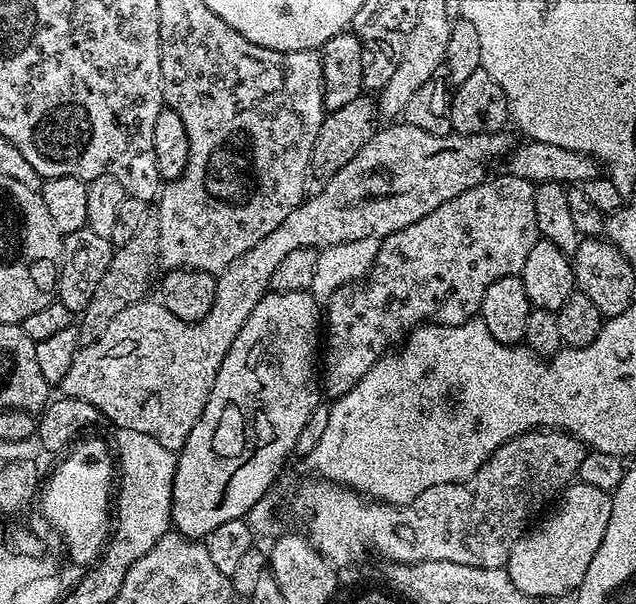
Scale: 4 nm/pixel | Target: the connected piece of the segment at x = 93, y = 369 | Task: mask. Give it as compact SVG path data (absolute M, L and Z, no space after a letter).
M389 123L386 124L389 125L386 127L386 129L381 129L378 128L376 132L374 132L373 138L368 141L365 146L361 148L359 151L359 155L355 155L355 159L351 159L351 163L347 163L347 167L343 167L340 171L338 171L333 178L330 179L330 181L324 182L320 186L321 189L318 191L317 194L314 195L309 195L306 196L305 200L301 202L301 204L295 206L293 210L291 211L291 215L287 215L287 219L283 219L283 223L279 223L279 227L275 227L275 231L271 231L271 235L267 235L260 241L259 243L255 243L255 247L251 247L250 249L247 250L243 255L239 255L234 261L231 262L231 264L228 265L226 269L222 269L219 276L217 277L217 286L215 287L215 301L211 303L211 309L207 311L207 315L198 321L184 321L183 319L179 319L175 315L171 315L171 311L167 311L167 307L163 307L160 303L160 300L153 299L153 301L149 301L150 299L142 299L140 301L136 301L133 305L129 305L124 309L123 311L119 311L118 313L112 314L108 318L109 321L105 325L105 330L102 331L101 334L98 335L97 338L94 339L93 342L90 343L90 345L85 345L82 344L80 348L78 348L77 354L75 355L75 359L71 363L71 367L67 367L67 375L63 375L63 379L61 380L61 384L59 386L60 392L64 394L66 397L74 397L75 399L83 399L87 403L91 403L96 407L96 409L101 412L102 418L107 422L109 421L114 421L116 424L116 428L118 430L120 429L130 429L131 431L139 431L143 432L144 435L149 435L151 438L155 439L156 442L161 443L163 447L167 449L172 449L174 451L179 451L183 447L183 443L187 439L187 435L191 433L191 427L195 425L197 420L199 419L199 415L203 413L203 407L207 405L207 399L211 395L211 391L213 390L213 384L215 383L215 375L219 375L219 367L223 363L223 359L227 355L227 351L231 347L231 343L235 343L235 335L239 335L239 331L243 327L243 323L247 323L247 319L251 315L251 311L255 311L255 307L260 303L261 298L265 296L267 290L269 289L269 280L271 279L271 275L275 271L275 267L279 267L279 263L281 260L283 260L284 257L287 255L291 255L291 251L295 251L296 249L316 249L318 251L322 249L326 249L329 245L338 245L339 243L351 243L355 239L367 239L368 237L376 237L378 239L384 239L389 237L391 234L393 234L395 231L399 231L403 227L407 227L411 223L415 223L419 219L423 219L423 215L431 215L431 211L435 211L435 207L439 207L443 203L447 203L451 199L455 199L455 195L463 195L463 191L467 191L471 187L475 187L476 185L480 185L482 181L486 180L487 177L487 172L485 173L485 168L488 167L489 164L492 163L492 161L497 161L500 159L505 159L508 158L509 154L513 152L515 148L515 140L513 141L513 137L511 134L509 134L509 131L502 131L500 133L455 133L455 132L448 132L448 133L442 133L440 135L435 134L435 133L428 133L427 131L423 131L419 127L415 127L414 125L407 125L404 123Z

